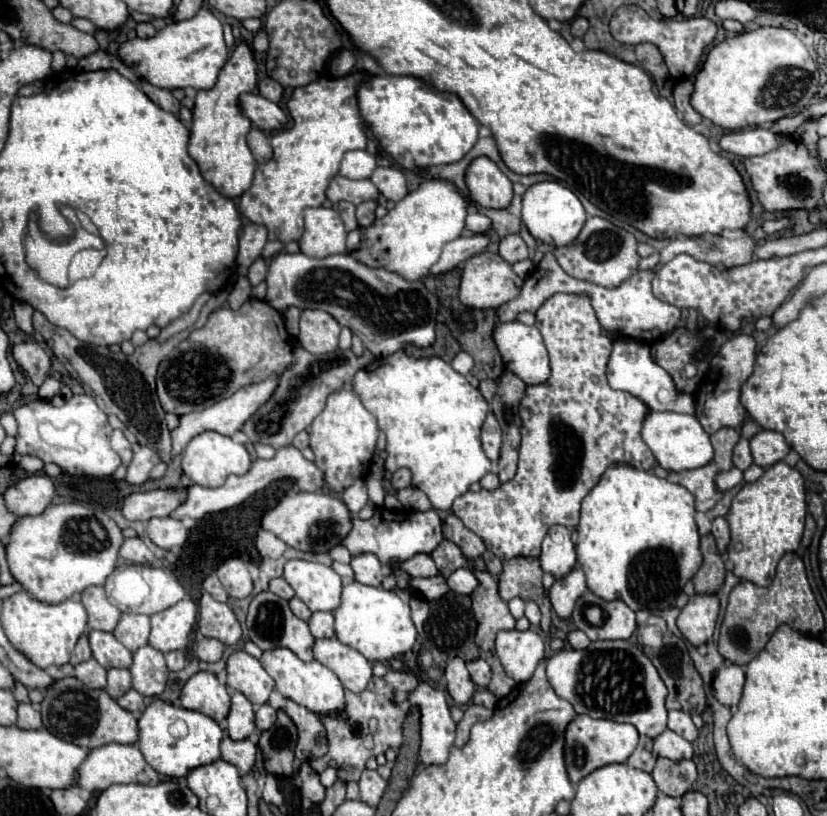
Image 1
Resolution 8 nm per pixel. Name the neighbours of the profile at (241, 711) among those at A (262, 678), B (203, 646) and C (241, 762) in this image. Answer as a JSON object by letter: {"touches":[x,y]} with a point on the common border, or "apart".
{"A":{"touches":[245,697]},"B":"apart","C":{"touches":[235,739]}}

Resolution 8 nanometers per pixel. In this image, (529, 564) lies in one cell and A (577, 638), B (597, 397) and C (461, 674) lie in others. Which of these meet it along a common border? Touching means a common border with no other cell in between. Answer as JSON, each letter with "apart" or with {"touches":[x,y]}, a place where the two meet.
{"A":"apart","B":{"touches":[521,556]},"C":"apart"}

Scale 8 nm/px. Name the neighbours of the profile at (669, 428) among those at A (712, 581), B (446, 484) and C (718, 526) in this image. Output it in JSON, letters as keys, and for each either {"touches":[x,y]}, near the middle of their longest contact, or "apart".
{"A":"apart","B":"apart","C":"apart"}

